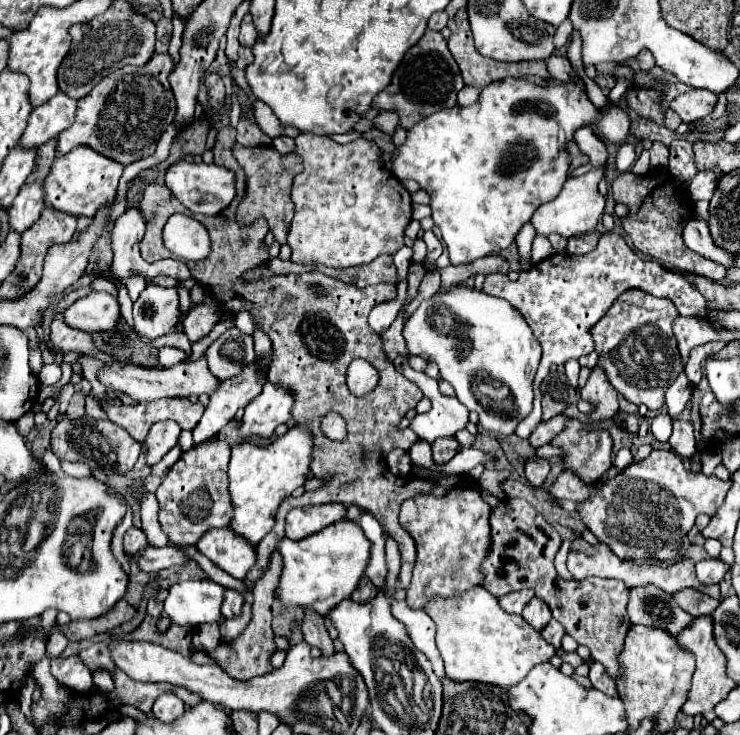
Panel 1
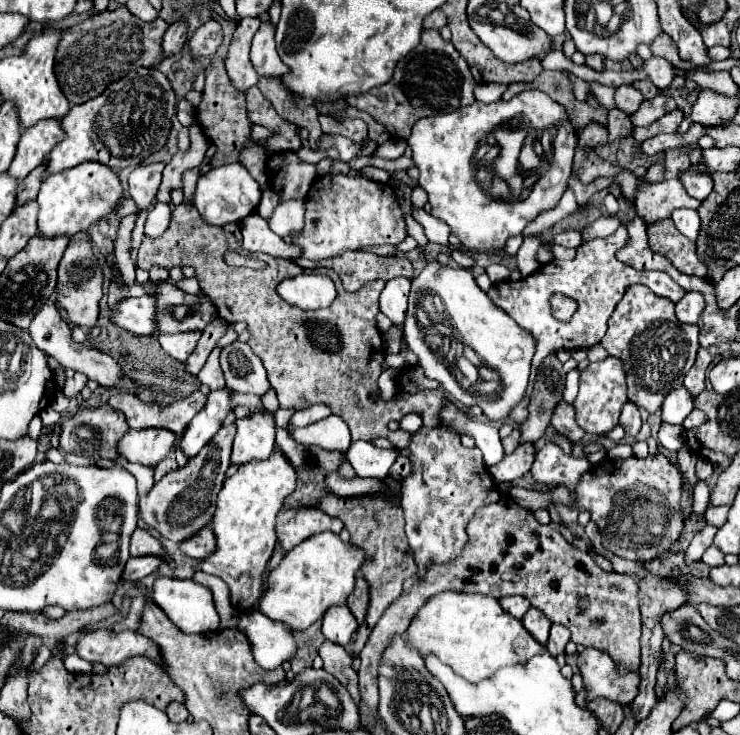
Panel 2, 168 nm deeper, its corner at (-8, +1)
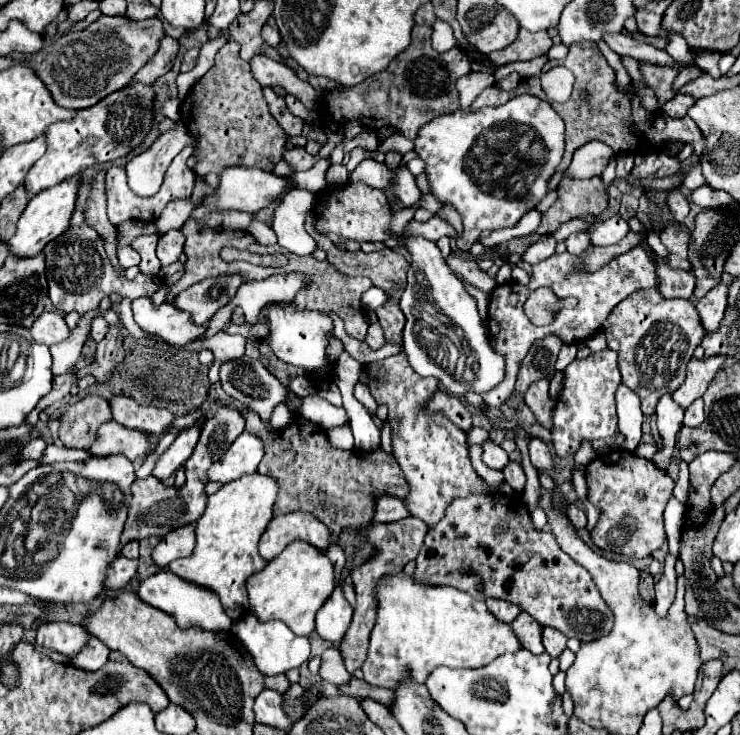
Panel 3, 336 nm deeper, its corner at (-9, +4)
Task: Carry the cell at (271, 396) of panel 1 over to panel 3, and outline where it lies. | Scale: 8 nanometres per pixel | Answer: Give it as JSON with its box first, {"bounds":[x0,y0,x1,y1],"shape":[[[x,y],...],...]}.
{"bounds":[207,431,263,485],"shape":[[[243,431],[229,451],[207,469],[207,481],[217,481],[221,485],[231,483],[243,475],[255,473],[263,457],[263,441],[255,435]]]}

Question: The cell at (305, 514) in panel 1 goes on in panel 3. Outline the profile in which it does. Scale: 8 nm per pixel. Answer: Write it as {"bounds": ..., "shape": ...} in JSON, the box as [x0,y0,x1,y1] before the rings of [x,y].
{"bounds":[259,513,329,561],"shape":[[[287,513],[273,517],[261,535],[259,555],[261,559],[271,561],[293,541],[305,541],[317,549],[325,549],[329,545],[329,529],[321,521],[315,521],[311,513]]]}

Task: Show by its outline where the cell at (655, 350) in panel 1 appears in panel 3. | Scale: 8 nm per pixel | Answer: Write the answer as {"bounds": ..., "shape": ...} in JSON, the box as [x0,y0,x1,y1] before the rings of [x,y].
{"bounds":[603,289,703,417],"shape":[[[641,289],[631,293],[631,297],[623,299],[615,305],[611,315],[603,325],[603,333],[607,337],[607,347],[617,351],[619,355],[619,371],[623,385],[633,389],[641,399],[641,411],[651,417],[655,407],[665,393],[673,393],[685,381],[685,367],[693,357],[695,347],[703,339],[703,327],[699,325],[699,315],[695,313],[695,305],[687,299],[665,299],[655,289]]]}

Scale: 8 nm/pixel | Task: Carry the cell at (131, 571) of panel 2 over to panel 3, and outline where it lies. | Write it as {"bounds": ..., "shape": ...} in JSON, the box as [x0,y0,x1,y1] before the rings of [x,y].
{"bounds":[105,555,137,591],"shape":[[[119,555],[107,569],[107,577],[105,577],[105,587],[107,589],[113,589],[113,591],[119,591],[123,589],[137,573],[137,561],[133,559],[127,559],[123,555]]]}

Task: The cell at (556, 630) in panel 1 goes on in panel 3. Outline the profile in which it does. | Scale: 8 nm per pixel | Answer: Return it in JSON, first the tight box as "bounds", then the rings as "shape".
{"bounds":[543,627,567,657],"shape":[[[543,627],[543,645],[551,657],[559,657],[565,649],[565,643],[567,643],[567,637],[563,637],[563,633],[551,627]]]}

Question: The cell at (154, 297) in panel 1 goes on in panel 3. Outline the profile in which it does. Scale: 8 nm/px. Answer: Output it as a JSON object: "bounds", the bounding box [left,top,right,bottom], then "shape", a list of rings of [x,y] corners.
{"bounds":[175,273,241,323],"shape":[[[237,273],[203,279],[183,291],[175,299],[175,307],[189,311],[195,323],[203,323],[207,321],[207,317],[213,317],[219,307],[227,305],[235,297],[239,285],[241,277]]]}

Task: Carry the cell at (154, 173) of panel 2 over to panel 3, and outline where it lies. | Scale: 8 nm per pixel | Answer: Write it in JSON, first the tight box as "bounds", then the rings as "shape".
{"bounds":[127,121,195,197],"shape":[[[175,121],[175,127],[161,133],[149,149],[129,159],[127,177],[131,190],[139,197],[155,195],[159,191],[159,185],[163,183],[167,165],[171,165],[177,153],[193,143],[195,139],[187,133],[183,123]]]}

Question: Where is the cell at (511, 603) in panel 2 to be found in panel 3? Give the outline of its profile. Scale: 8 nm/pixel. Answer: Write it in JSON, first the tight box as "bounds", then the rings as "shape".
{"bounds":[485,599,521,623],"shape":[[[487,599],[485,605],[487,605],[487,609],[495,615],[495,619],[501,621],[501,623],[511,623],[511,621],[521,613],[521,609],[519,609],[517,605],[511,605],[511,603],[507,603],[507,601]]]}

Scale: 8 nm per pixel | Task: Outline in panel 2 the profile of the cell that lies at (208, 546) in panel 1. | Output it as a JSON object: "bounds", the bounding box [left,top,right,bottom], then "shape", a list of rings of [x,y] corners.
{"bounds":[180,528,216,558],"shape":[[[202,528],[198,534],[194,534],[190,540],[180,544],[180,550],[192,558],[206,558],[216,550],[216,536],[212,528]]]}

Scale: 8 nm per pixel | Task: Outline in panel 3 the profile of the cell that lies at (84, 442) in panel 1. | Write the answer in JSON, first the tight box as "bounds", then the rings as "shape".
{"bounds":[59,395,111,449],"shape":[[[85,395],[59,417],[59,439],[69,449],[89,449],[97,427],[111,421],[111,407],[99,395]]]}

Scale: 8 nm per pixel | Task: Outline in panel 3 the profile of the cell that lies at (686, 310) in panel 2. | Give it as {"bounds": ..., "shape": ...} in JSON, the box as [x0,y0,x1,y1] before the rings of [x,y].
{"bounds":[649,255,695,299],"shape":[[[649,255],[653,267],[655,267],[655,275],[659,281],[659,293],[667,299],[671,297],[689,297],[691,299],[691,289],[695,289],[695,277],[689,271],[683,269],[673,269],[671,265],[667,265],[661,257],[657,255]]]}

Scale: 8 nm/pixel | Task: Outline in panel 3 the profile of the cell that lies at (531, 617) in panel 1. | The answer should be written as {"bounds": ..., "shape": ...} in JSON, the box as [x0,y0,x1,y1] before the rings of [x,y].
{"bounds":[511,613,545,655],"shape":[[[519,613],[517,619],[511,623],[511,629],[521,641],[521,645],[529,649],[533,655],[541,655],[545,651],[541,643],[541,625],[537,625],[537,621],[531,615]]]}

